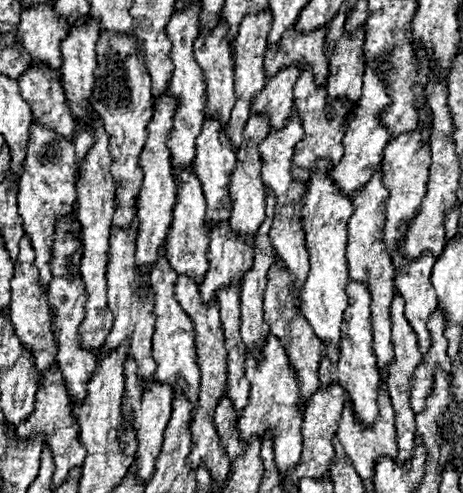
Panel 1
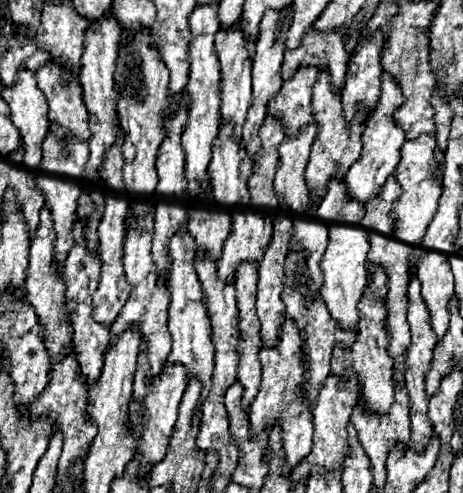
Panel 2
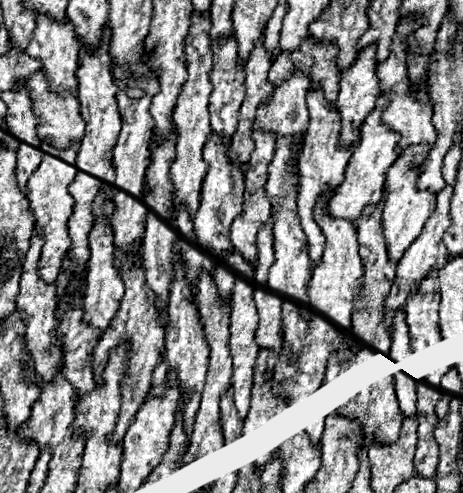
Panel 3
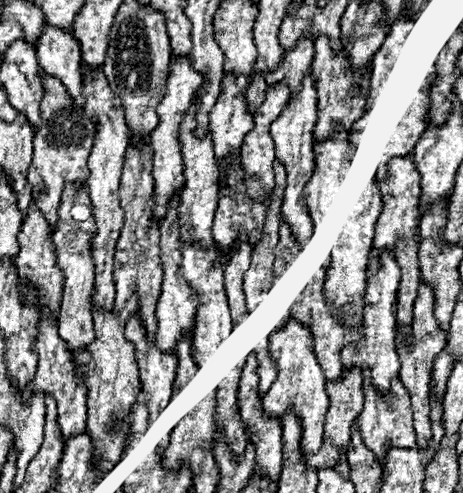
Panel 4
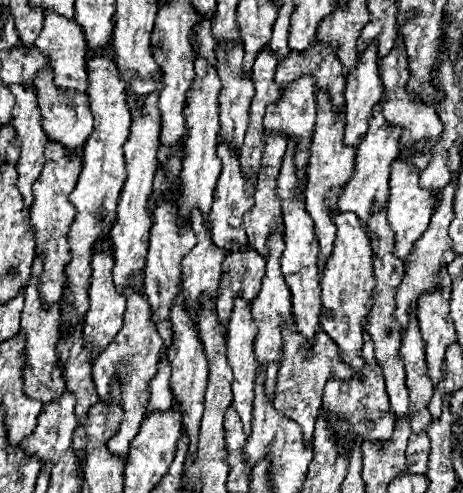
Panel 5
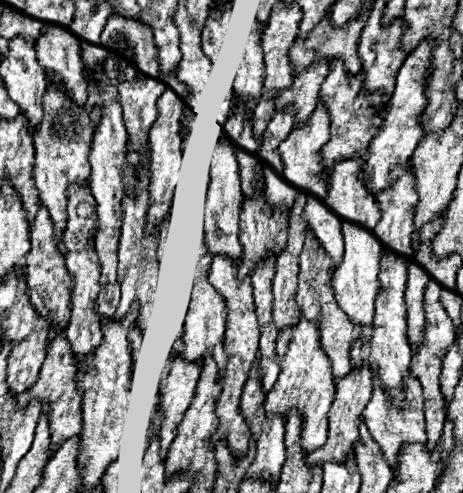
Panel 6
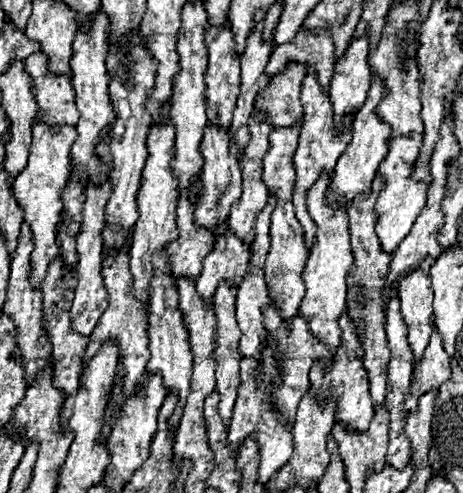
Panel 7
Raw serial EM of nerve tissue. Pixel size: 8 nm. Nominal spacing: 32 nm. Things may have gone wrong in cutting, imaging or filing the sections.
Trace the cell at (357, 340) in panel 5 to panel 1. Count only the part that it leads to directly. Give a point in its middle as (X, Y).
(325, 211)

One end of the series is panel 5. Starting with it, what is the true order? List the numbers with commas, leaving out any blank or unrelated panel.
5, 3, 7, 2, 1, 6, 4

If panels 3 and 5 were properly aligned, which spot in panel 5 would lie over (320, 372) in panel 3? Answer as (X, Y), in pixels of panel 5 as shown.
(322, 385)

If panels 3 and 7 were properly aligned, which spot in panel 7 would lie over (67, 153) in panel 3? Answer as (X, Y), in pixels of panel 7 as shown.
(61, 143)

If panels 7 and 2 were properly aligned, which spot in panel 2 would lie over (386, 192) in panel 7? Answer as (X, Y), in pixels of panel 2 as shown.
(399, 199)

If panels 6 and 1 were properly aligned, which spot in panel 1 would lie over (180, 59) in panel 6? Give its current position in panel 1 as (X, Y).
(174, 69)

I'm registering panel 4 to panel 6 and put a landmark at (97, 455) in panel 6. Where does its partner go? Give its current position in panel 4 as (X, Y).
(104, 457)

